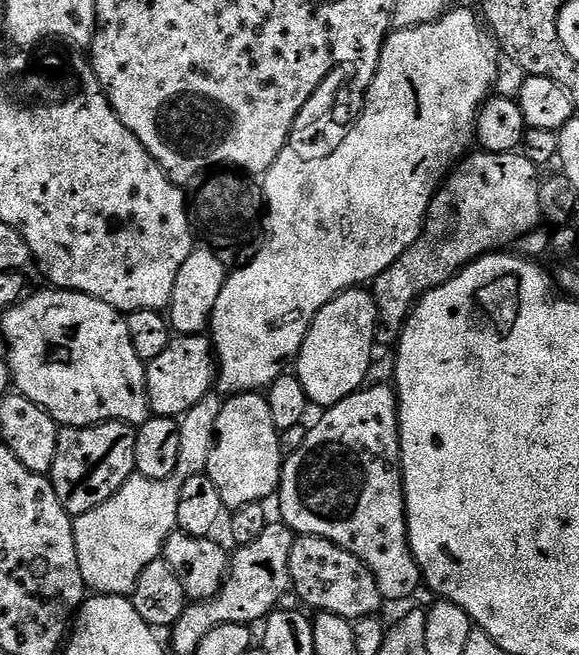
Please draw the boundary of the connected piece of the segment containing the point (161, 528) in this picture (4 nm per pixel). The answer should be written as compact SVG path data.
M210 394L186 413L182 454L178 456L174 475L165 480L151 480L134 474L110 499L102 502L102 506L94 506L94 510L73 519L78 566L85 585L93 593L128 596L136 589L142 570L146 570L150 562L161 559L165 542L178 528L178 498L182 486L191 476L199 476L207 469L212 443L216 441L221 403L219 395Z

